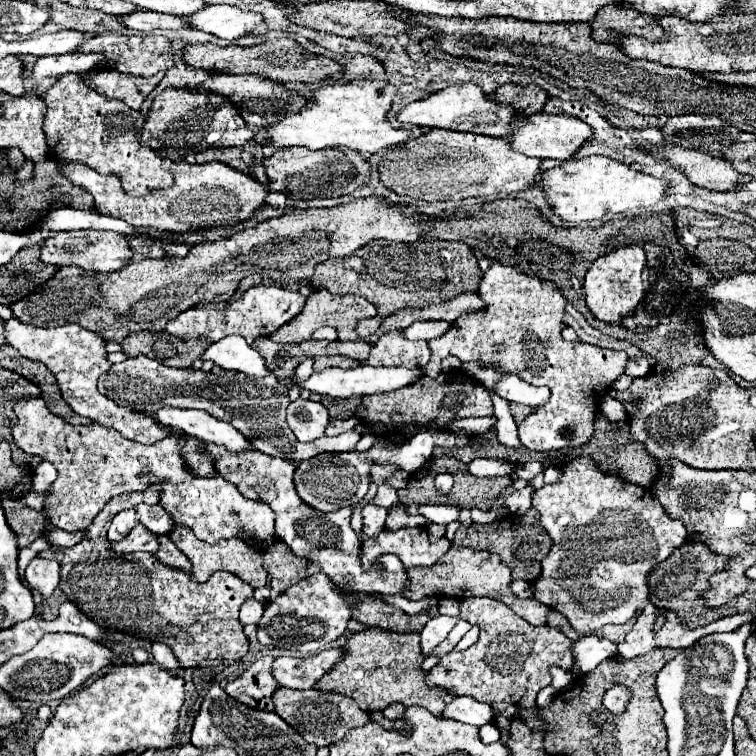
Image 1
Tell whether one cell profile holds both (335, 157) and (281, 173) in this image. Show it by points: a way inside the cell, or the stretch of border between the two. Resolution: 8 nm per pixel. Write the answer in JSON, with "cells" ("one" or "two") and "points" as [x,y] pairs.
{"cells":"one","points":[[282,170]]}

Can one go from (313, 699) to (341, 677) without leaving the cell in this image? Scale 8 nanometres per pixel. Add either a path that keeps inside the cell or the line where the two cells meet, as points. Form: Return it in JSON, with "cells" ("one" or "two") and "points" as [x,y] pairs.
{"cells":"two","points":[[315,687],[324,692],[337,692],[351,696],[364,712],[369,713]]}

